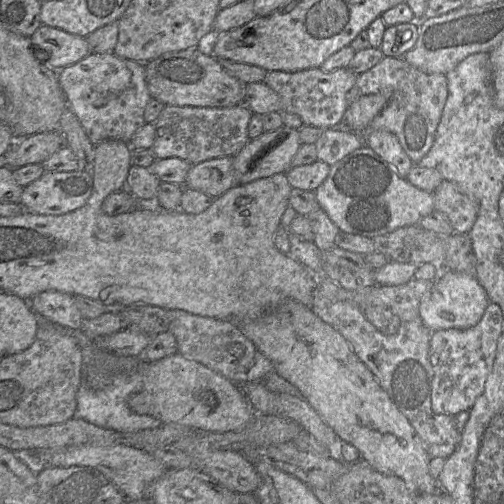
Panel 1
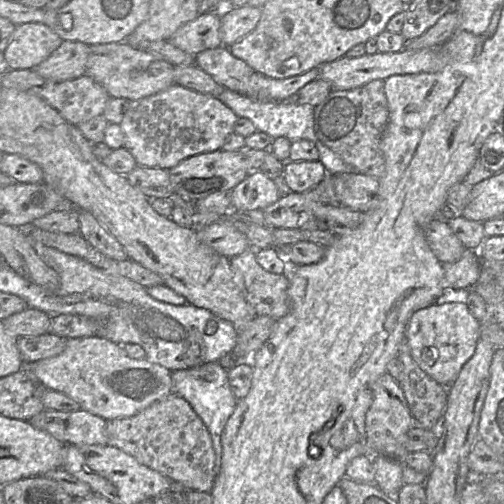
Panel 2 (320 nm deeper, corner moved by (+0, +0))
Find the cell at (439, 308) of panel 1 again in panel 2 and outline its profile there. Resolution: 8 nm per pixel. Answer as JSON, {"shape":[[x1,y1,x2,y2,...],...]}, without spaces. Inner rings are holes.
{"shape":[[465,303,432,304,412,314,405,337,418,366,436,382,448,387,474,354,480,328,480,322]]}

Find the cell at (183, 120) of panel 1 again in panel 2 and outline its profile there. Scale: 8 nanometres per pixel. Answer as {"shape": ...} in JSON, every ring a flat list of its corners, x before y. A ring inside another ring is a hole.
{"shape":[[173,84,156,94,131,100,119,126,124,135,123,147,132,154,137,166,169,170,191,156,221,150,226,137,234,132,237,119,238,116,217,97]]}

